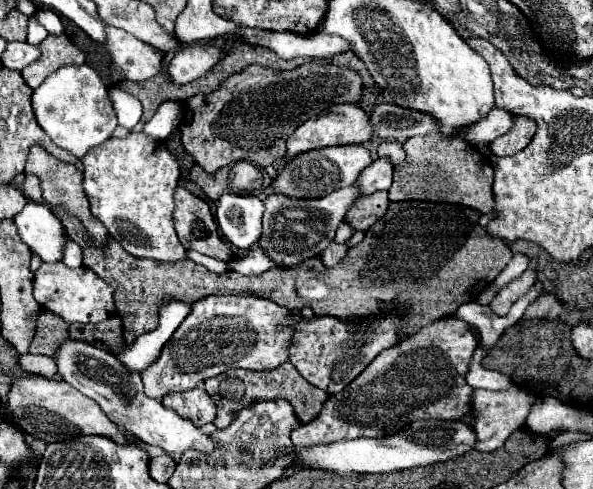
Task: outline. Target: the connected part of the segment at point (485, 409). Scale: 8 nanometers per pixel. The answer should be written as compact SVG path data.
M511 385L507 391L475 389L475 395L473 395L473 413L477 415L475 417L475 433L477 433L475 449L487 451L487 453L499 449L515 429L523 427L529 407L535 403L535 399L537 397L531 391L519 385Z

